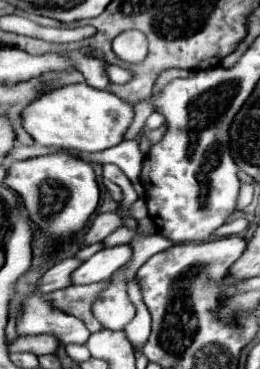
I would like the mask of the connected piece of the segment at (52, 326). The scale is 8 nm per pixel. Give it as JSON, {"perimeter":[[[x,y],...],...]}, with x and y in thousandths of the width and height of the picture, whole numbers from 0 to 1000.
{"perimeter":[[[138,789],[131,805],[100,810],[92,843],[69,859],[69,902],[77,908],[204,905],[235,932],[300,930],[323,935],[346,913],[338,892],[308,875],[308,864],[200,837],[162,799]]]}

